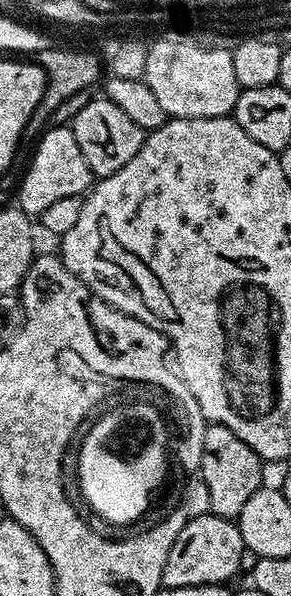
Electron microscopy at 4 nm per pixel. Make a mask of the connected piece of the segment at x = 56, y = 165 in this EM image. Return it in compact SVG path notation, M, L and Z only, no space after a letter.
M68 125L55 126L40 135L41 143L38 144L37 151L29 162L29 171L17 190L16 205L30 216L39 216L47 208L51 208L51 204L64 198L84 195L95 182L87 160L83 160L83 152L79 152L79 144L75 144L72 129Z

